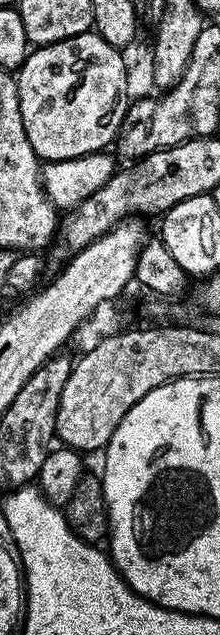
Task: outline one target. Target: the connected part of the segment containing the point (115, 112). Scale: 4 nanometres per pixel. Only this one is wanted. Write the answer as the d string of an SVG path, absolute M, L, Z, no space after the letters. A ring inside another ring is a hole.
M97 32L81 33L51 45L35 48L17 70L20 115L24 119L24 131L32 151L43 162L76 159L89 153L101 153L106 144L113 142L126 117L126 61L123 50L110 45Z

